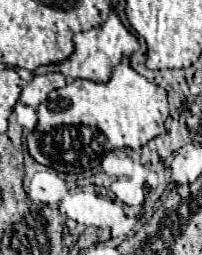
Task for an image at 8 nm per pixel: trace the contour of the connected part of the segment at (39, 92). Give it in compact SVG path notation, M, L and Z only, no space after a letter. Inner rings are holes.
M49 73L49 75L37 75L33 77L29 83L23 85L21 91L21 101L29 107L37 107L41 101L47 99L47 95L57 89L63 87L67 81L61 73Z

